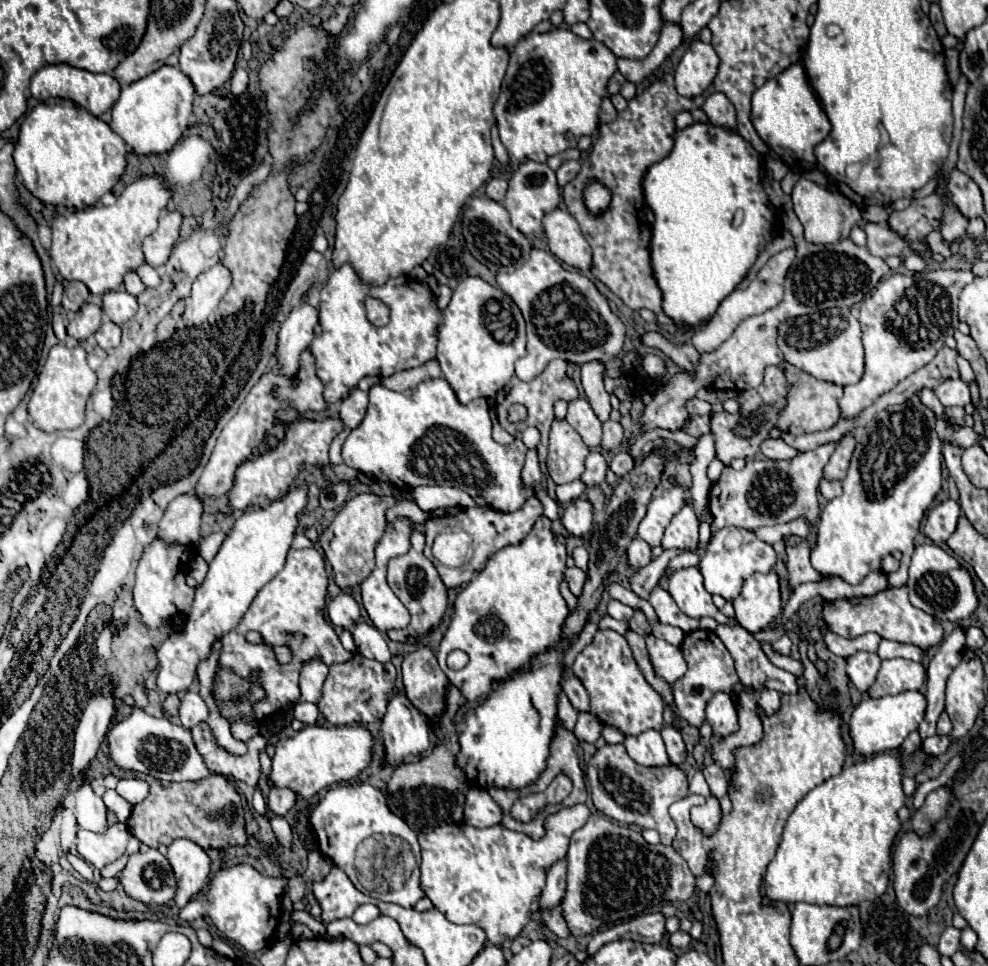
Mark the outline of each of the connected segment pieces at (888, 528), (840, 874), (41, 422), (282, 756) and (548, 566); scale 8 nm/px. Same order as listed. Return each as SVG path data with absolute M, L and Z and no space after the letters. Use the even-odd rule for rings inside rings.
M916 396L902 406L886 410L884 416L872 418L870 424L858 432L858 442L850 460L848 476L842 480L844 492L840 498L834 498L824 506L820 514L816 544L810 554L812 568L822 578L836 576L848 584L860 584L870 572L880 570L882 558L886 554L900 550L903 555L900 560L901 565L896 572L888 575L888 583L889 587L907 584L908 568L914 552L914 538L918 534L920 520L928 510L928 506L932 504L934 496L940 492L940 480L942 480L942 470L940 470L942 442L934 430L934 420L936 420L934 412L928 410Z
M876 754L864 762L844 768L836 778L828 778L806 794L794 812L790 814L782 842L774 860L768 864L764 888L766 896L774 902L796 904L834 904L834 906L858 906L864 900L876 900L886 892L890 870L892 870L892 842L900 830L898 810L904 806L900 760L888 754Z
M56 344L38 376L38 384L28 402L28 414L34 420L34 426L44 432L54 430L74 430L84 422L84 406L90 392L96 386L96 374L86 362L86 350L82 346L68 348Z
M304 726L296 736L280 740L272 756L268 782L276 788L290 788L298 798L310 800L322 788L354 778L370 762L372 734L362 726Z
M540 516L534 522L534 528L526 534L526 538L516 546L506 546L498 550L484 566L484 570L470 580L464 588L460 588L454 600L454 616L452 622L440 642L438 648L438 664L442 672L448 676L450 684L454 684L468 702L474 702L482 696L488 696L494 688L494 680L506 680L506 676L514 676L514 672L522 672L522 668L530 668L530 660L534 656L554 648L562 636L562 626L568 616L566 602L560 594L560 582L566 570L566 546L556 540L552 532L552 520ZM452 650L464 650L470 656L466 668L452 672L446 666L446 656Z

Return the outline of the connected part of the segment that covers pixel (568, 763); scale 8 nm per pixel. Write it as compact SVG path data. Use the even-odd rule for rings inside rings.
M558 720L558 728L554 728L554 740L550 742L550 756L546 760L546 768L544 768L542 776L538 776L538 780L534 780L534 784L530 784L524 790L532 790L532 792L544 790L558 772L566 772L574 782L572 794L562 804L572 806L578 802L586 802L588 794L586 794L586 786L584 786L582 762L580 762L580 742L574 736L574 732L570 732L562 726L560 720Z

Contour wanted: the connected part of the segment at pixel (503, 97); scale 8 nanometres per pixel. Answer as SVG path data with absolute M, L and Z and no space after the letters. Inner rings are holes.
M554 28L546 34L530 32L522 38L514 50L510 50L510 64L502 80L502 92L494 106L500 140L508 150L510 162L518 166L524 160L546 162L546 158L574 148L580 136L590 136L598 128L598 110L608 96L606 86L616 72L616 56L602 42L590 38L584 40L568 28Z

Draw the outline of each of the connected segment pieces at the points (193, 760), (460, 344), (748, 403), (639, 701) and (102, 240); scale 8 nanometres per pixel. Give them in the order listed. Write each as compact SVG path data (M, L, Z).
M126 696L122 700L124 704L132 706L132 714L126 720L114 724L108 732L110 754L120 768L144 772L164 782L196 782L210 774L188 728L184 728L182 724L172 724L168 718L154 718L146 714L132 696Z
M466 278L456 286L452 300L444 310L444 324L440 328L440 340L438 340L438 364L450 388L458 396L460 404L468 404L478 396L492 400L498 394L498 390L502 390L514 376L516 360L526 354L524 324L516 324L514 340L498 342L484 322L486 304L502 298L504 294L486 280Z
M778 366L766 368L764 382L758 388L750 388L746 392L736 394L736 402L740 404L740 410L736 414L720 412L712 418L710 432L716 436L716 456L730 464L734 458L752 458L760 450L760 442L768 438L770 430L776 428L778 416L782 408L786 408L786 392L790 386L786 384L786 376Z
M598 630L594 642L588 644L578 656L572 666L574 674L582 680L590 694L590 712L596 714L604 724L618 728L622 734L640 734L644 730L660 730L664 726L662 710L664 702L654 688L642 676L632 650L624 636L612 630Z
M156 174L142 176L128 184L112 206L90 206L68 216L56 216L52 222L50 258L64 280L80 280L92 294L118 290L126 272L144 262L142 240L158 228L160 212L166 208L174 190Z

